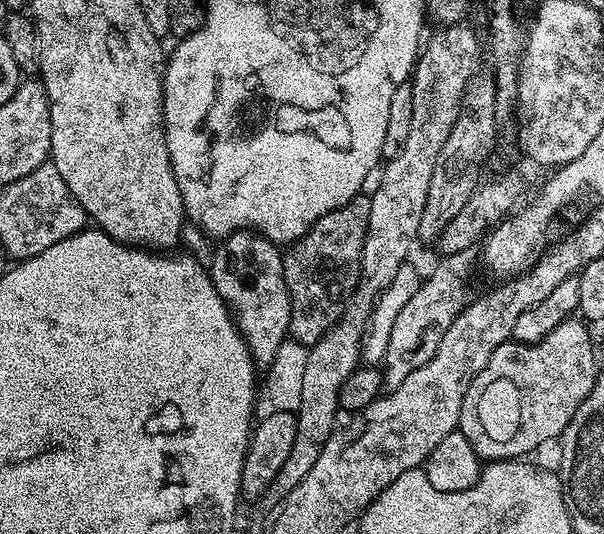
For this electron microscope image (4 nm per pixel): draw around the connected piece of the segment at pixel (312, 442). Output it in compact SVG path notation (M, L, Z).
M460 22L440 27L432 34L431 41L429 41L429 36L426 43L422 45L419 59L415 62L415 70L409 81L413 90L413 123L409 126L409 138L405 138L405 146L401 146L399 153L390 157L382 165L381 171L378 173L378 176L380 175L379 185L376 186L375 192L370 193L369 226L365 234L365 246L361 250L361 270L355 293L351 296L343 317L316 344L310 345L308 362L302 380L301 404L295 418L293 450L289 453L289 458L285 458L285 466L281 466L281 470L277 470L277 478L273 478L271 487L265 493L266 499L275 500L274 502L282 501L288 492L299 485L301 478L305 478L305 474L309 474L309 470L313 470L313 462L317 462L317 454L321 454L325 442L337 427L335 415L340 415L341 412L339 407L341 386L345 382L345 378L349 378L349 374L353 374L356 368L360 367L363 334L368 327L371 311L375 309L379 295L386 290L389 282L393 282L397 270L401 270L401 266L408 263L407 255L410 254L411 247L419 240L421 214L425 214L425 197L429 194L429 181L433 178L433 170L441 158L441 150L449 138L449 132L453 130L453 124L457 122L463 105L463 96L467 93L467 86L480 71L479 36L473 29L466 28L465 25L466 23Z

